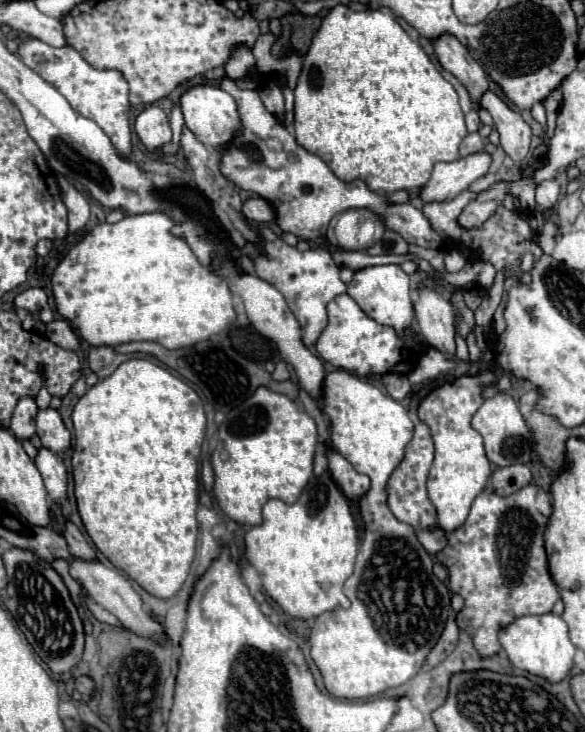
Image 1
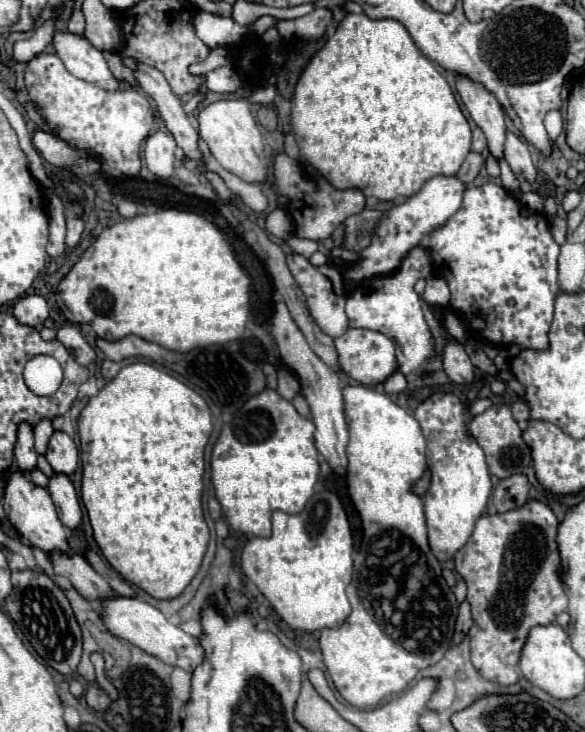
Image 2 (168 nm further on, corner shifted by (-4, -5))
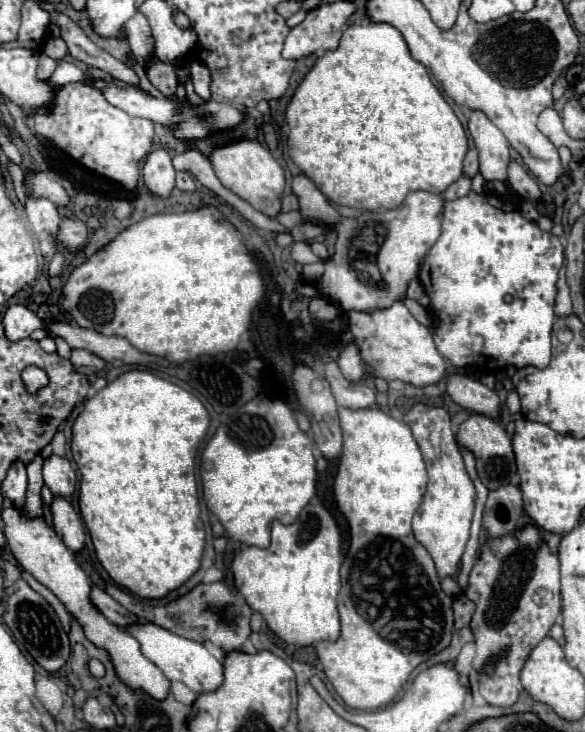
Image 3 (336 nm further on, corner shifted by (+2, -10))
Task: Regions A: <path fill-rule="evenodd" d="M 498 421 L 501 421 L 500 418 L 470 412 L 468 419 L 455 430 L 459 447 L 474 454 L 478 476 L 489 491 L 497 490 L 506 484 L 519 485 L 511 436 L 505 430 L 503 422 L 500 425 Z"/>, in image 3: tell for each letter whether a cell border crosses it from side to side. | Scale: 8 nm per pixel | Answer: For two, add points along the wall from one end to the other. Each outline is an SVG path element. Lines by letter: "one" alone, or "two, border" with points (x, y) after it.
A: one

